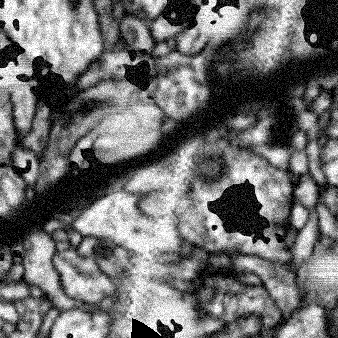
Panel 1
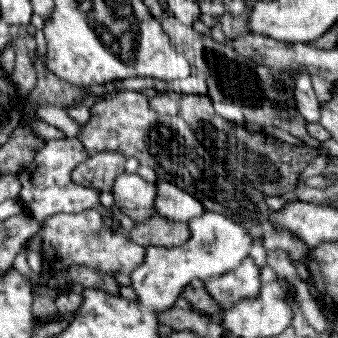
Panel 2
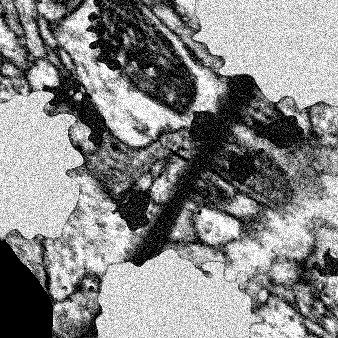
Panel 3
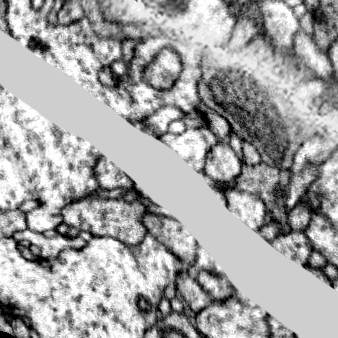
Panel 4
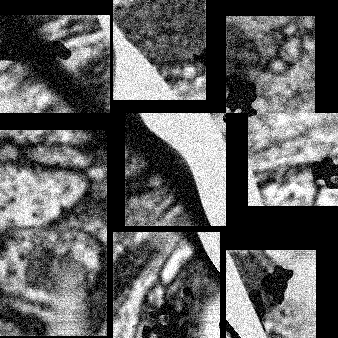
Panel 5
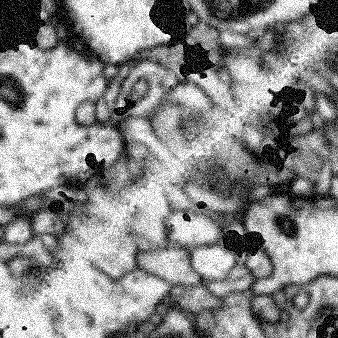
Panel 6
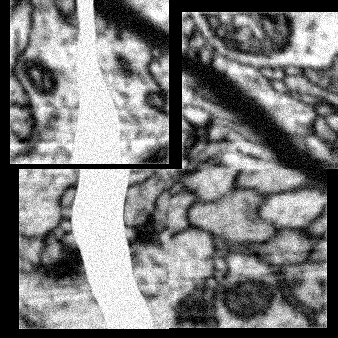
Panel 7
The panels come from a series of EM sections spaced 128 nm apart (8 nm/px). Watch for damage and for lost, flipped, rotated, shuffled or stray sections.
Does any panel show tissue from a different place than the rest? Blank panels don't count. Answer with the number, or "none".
5

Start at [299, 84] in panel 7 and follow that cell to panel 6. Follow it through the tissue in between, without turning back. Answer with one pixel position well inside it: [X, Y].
[321, 106]

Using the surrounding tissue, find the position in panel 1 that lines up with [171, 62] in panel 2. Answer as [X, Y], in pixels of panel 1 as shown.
[168, 93]

